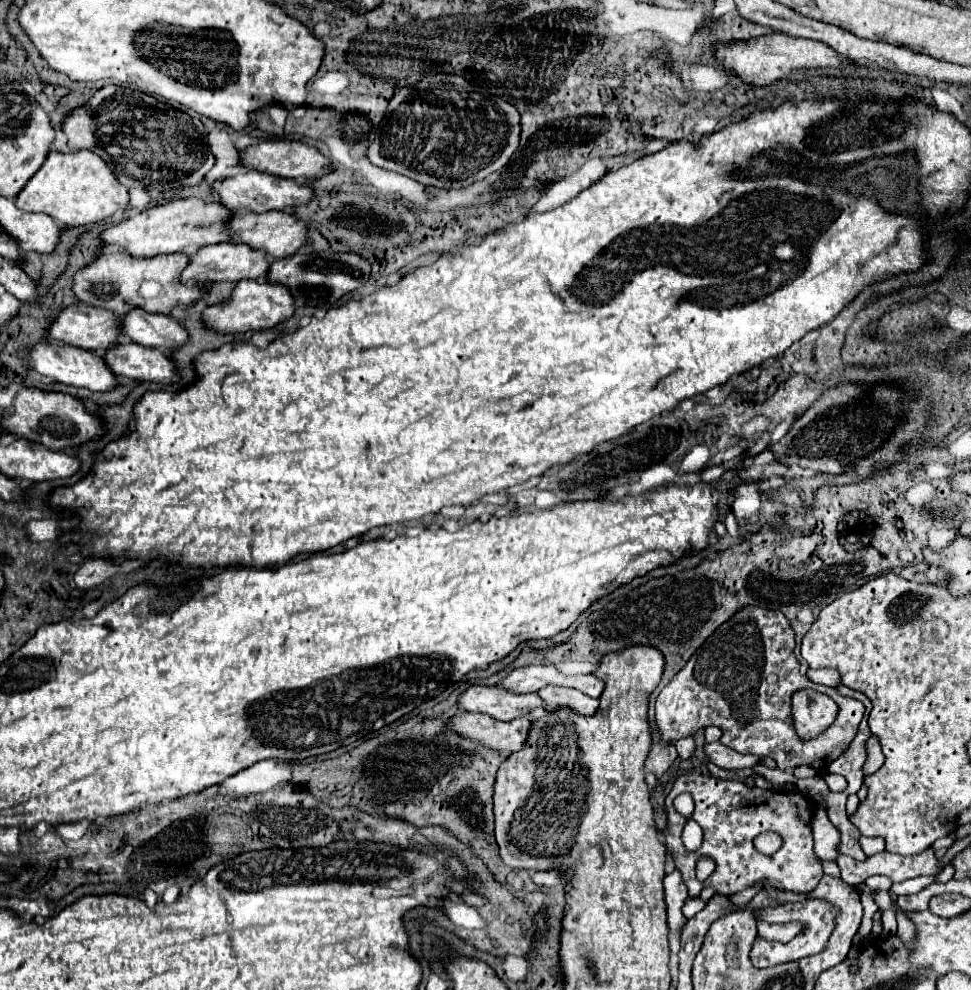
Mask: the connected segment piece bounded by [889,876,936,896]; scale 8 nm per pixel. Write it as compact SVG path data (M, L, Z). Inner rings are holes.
M919 876L901 883L893 883L890 890L897 896L916 894L923 888L934 883L936 876Z

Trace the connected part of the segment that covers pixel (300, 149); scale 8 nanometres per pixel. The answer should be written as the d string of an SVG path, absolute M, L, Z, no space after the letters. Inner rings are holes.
M264 140L260 144L238 150L238 164L248 170L260 170L274 176L286 176L286 178L318 178L332 170L330 160L322 156L316 148L294 140Z

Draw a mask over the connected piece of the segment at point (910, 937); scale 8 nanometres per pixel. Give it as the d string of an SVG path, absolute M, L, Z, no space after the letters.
M896 908L896 920L898 920L898 934L900 934L900 940L908 946L914 944L914 936L916 936L916 926L906 918L906 912Z

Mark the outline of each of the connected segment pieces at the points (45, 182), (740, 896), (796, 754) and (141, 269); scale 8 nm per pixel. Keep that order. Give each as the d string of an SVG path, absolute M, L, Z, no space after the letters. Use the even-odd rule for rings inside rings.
M90 150L80 152L48 152L42 168L26 182L14 198L16 208L26 212L42 212L56 218L64 226L82 226L102 222L118 208L128 204L128 188L118 182L106 162Z
M762 882L762 884L758 884L758 886L754 886L754 888L750 888L750 890L738 892L738 894L734 894L734 896L730 896L730 902L732 902L732 904L736 904L738 908L746 908L746 906L748 906L748 902L754 898L754 894L756 894L762 886L764 886L764 882Z
M742 606L728 622L716 628L656 698L656 724L664 740L676 742L712 724L722 730L726 746L740 754L770 756L780 770L802 764L826 770L830 762L848 750L862 716L862 702L840 696L836 688L814 684L798 672L790 622L782 612L760 606ZM800 688L828 694L840 708L834 726L810 742L802 742L792 726L790 696Z
M104 252L74 274L72 292L78 302L112 310L118 316L126 314L126 310L132 310L134 306L144 308L146 312L170 314L176 304L192 304L210 286L198 282L182 284L180 272L184 270L186 262L188 256L184 252L160 254L152 258L134 258L124 252Z

